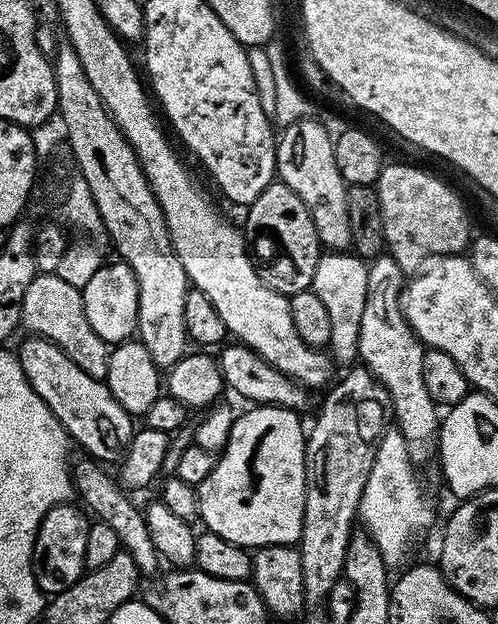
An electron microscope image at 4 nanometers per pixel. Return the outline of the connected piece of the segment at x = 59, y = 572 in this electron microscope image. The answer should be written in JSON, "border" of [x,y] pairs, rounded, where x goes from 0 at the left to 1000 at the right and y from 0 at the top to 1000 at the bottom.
{"border":[[[131,806],[110,809],[84,832],[72,853],[72,869],[64,885],[64,913],[80,949],[90,954],[110,954],[133,947],[173,917],[173,857],[181,840],[179,830],[169,830],[167,814],[151,816],[151,808]]]}

